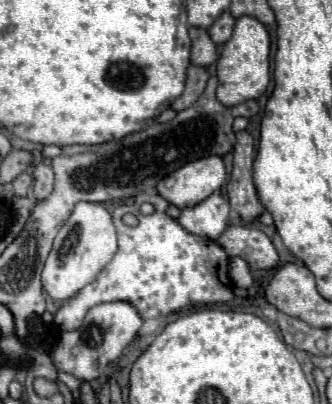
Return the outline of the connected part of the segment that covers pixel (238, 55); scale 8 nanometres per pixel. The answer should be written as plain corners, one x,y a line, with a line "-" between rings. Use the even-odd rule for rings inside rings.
240,16
236,20
234,34
218,58
218,82
216,96
224,106
236,106
266,92
270,82
270,34
260,20
252,16

